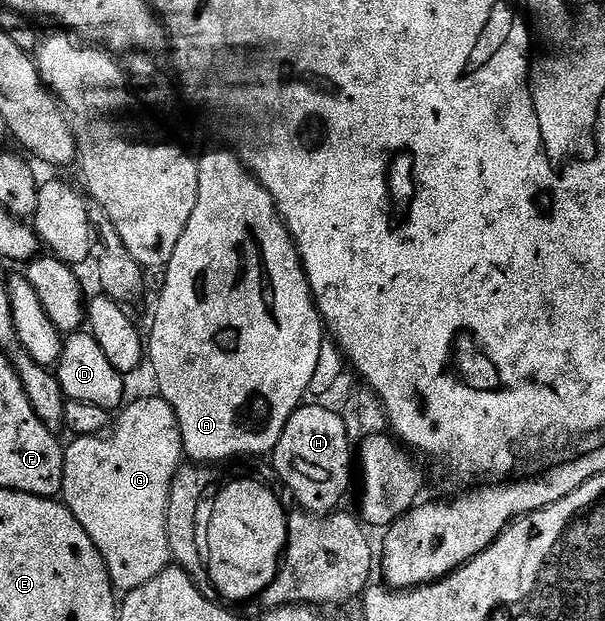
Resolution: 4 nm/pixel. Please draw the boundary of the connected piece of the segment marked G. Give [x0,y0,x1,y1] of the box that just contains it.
[61,396,184,592]

